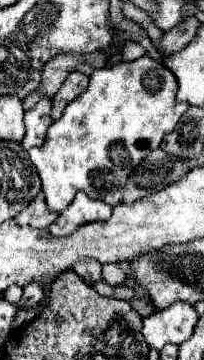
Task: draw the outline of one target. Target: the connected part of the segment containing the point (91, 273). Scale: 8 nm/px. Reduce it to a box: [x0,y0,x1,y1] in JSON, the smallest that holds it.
[74,261,102,285]

